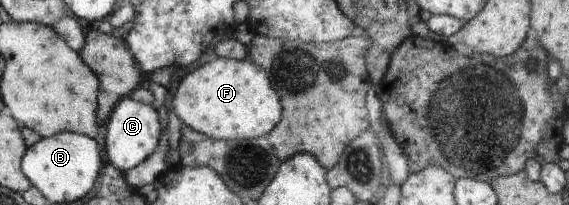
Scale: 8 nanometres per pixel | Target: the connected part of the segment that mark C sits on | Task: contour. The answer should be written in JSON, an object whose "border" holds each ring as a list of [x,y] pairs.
{"border":[[[124,98],[113,115],[109,119],[107,126],[107,152],[114,166],[117,166],[124,173],[139,167],[140,164],[150,159],[156,150],[159,150],[163,140],[162,124],[160,124],[160,114],[153,104],[144,104],[134,98]]]}

